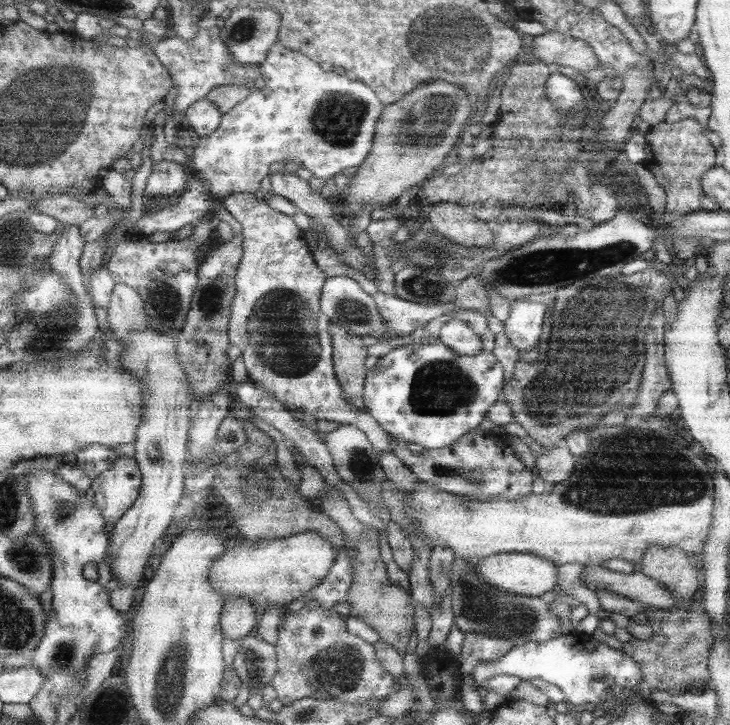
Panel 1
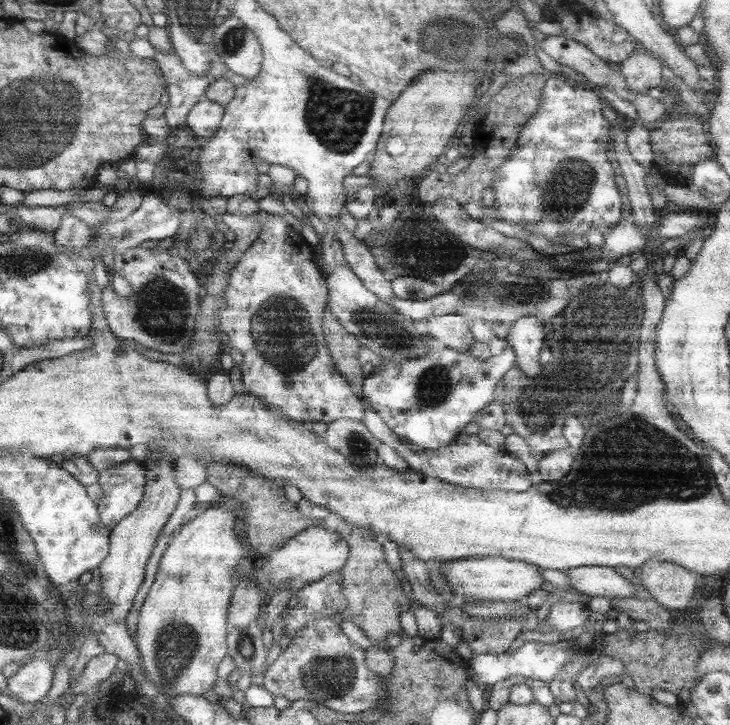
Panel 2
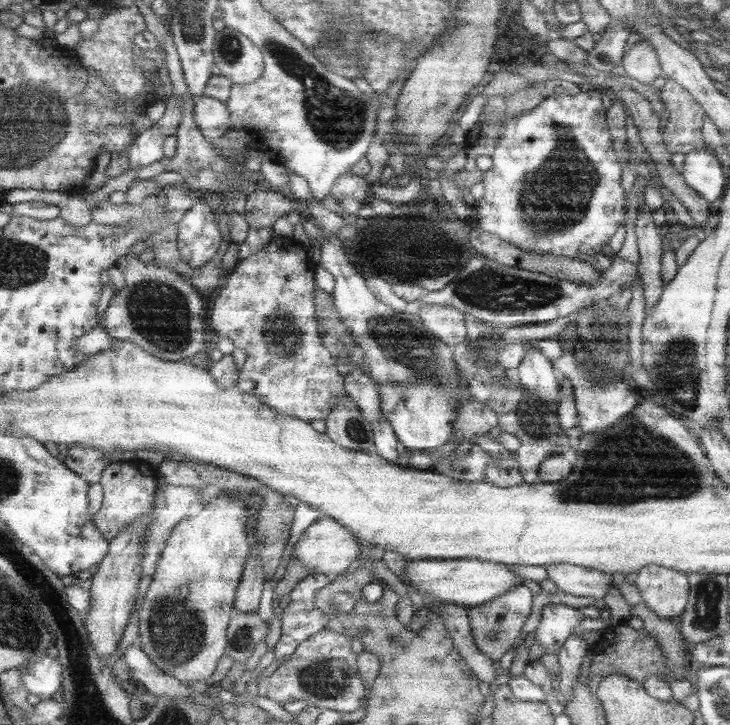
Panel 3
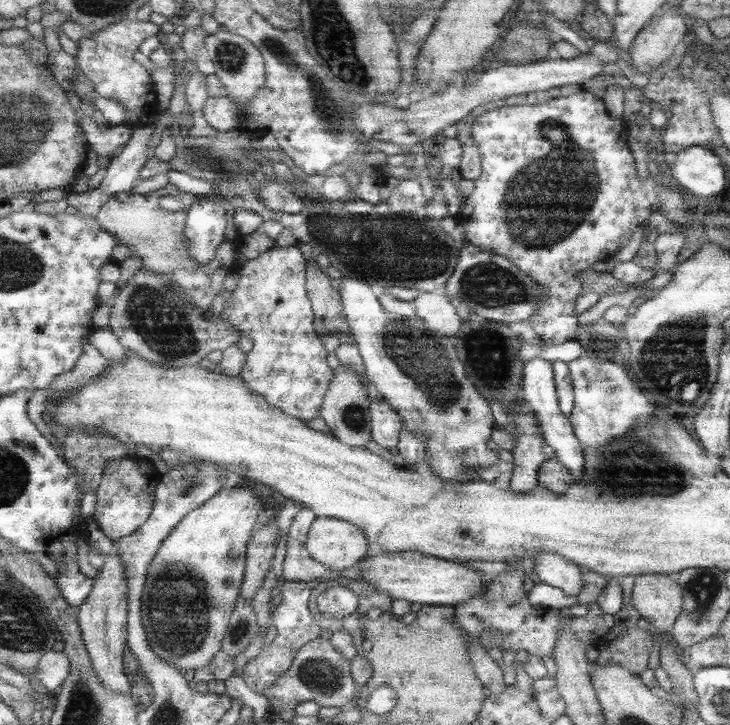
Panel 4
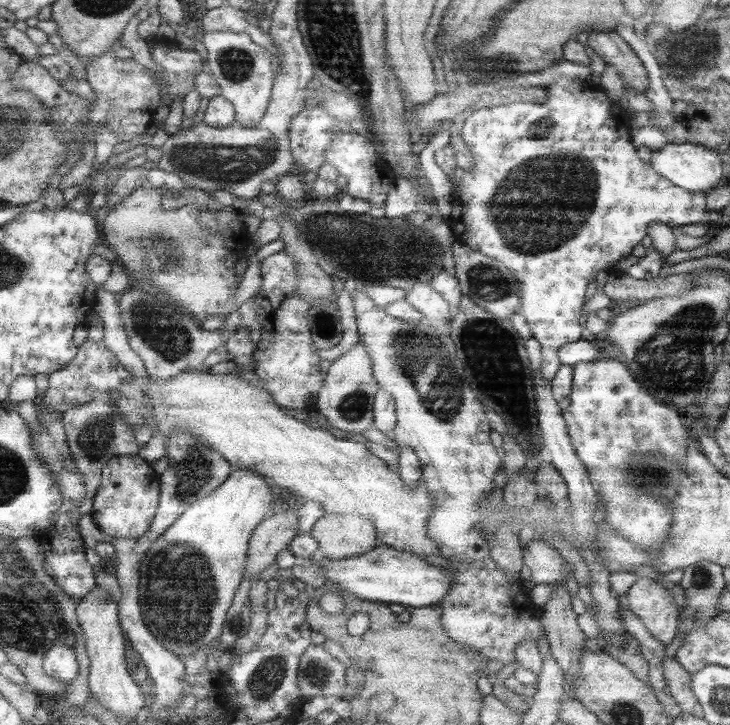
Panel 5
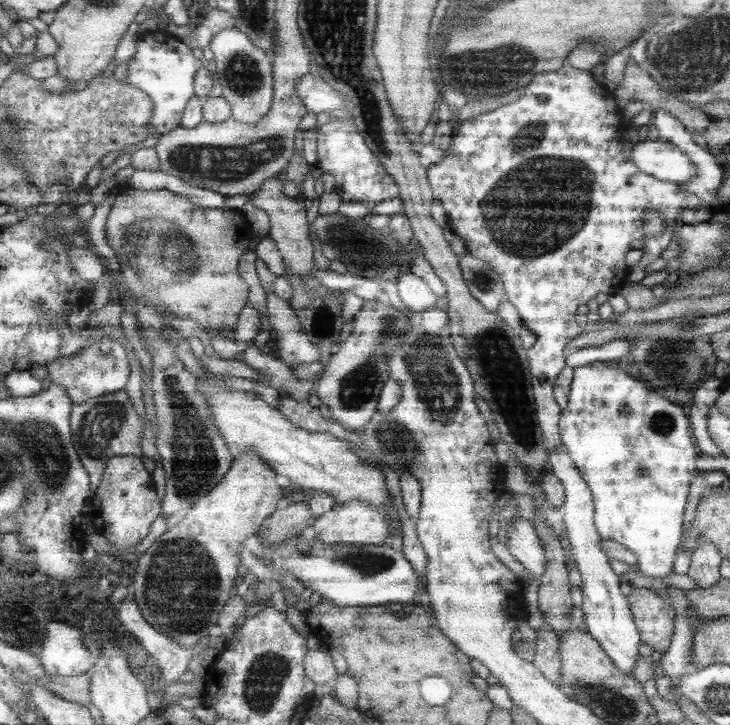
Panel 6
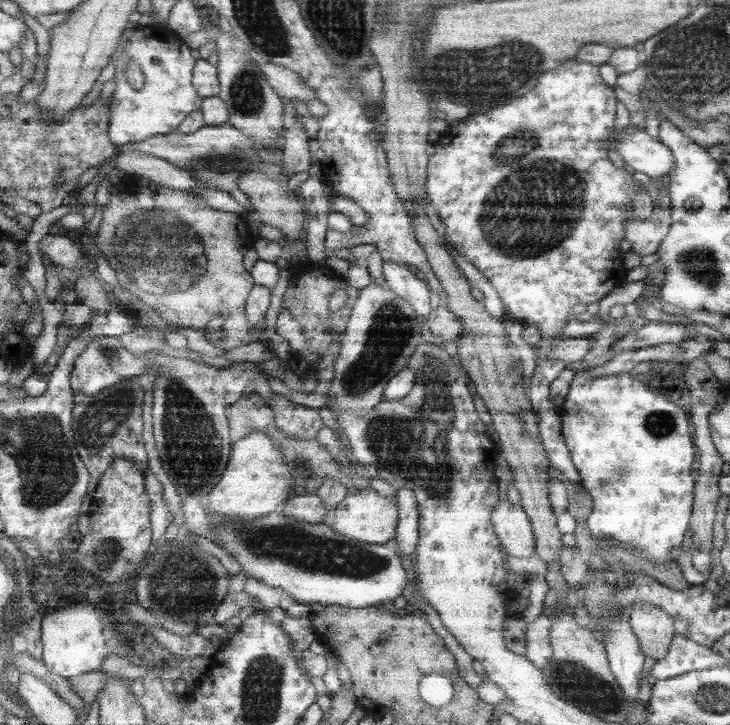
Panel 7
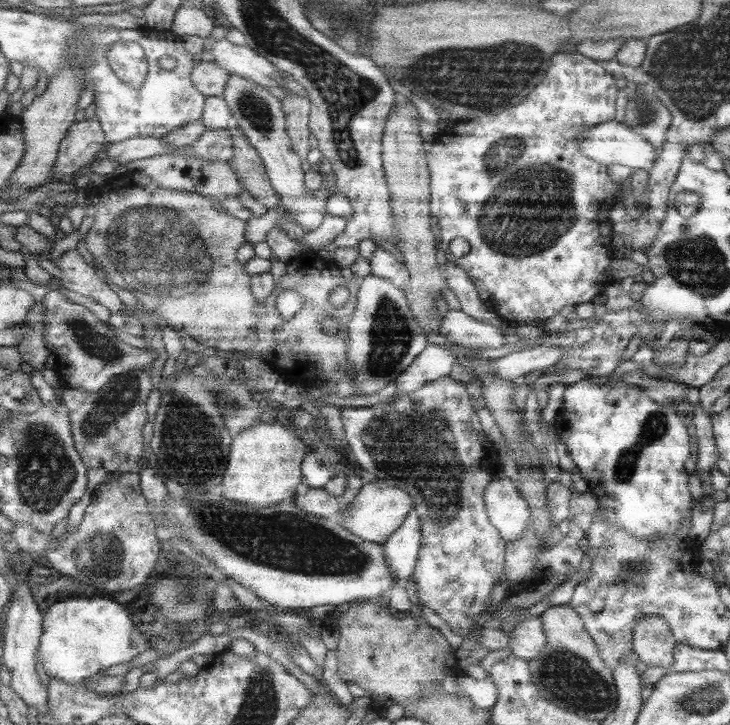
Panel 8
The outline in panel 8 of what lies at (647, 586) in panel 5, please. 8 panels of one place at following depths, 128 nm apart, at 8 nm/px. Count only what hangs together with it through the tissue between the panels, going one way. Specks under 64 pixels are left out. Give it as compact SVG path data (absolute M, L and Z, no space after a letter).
M645 615L637 618L631 632L632 653L647 668L659 667L669 671L673 665L674 639L661 617Z

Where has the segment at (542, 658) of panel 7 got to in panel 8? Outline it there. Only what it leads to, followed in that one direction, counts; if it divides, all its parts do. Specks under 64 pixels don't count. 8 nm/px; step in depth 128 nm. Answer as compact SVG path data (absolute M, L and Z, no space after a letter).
M539 620L518 622L509 634L509 651L517 659L529 662L543 652L545 636Z

